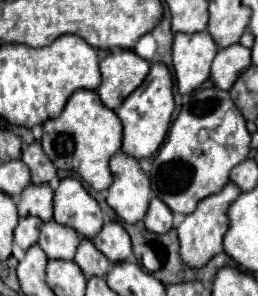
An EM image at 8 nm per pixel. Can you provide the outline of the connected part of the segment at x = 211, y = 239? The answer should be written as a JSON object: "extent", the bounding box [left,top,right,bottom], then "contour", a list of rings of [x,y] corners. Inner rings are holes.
{"extent":[177,184,241,268],"contour":[[[227,184],[221,192],[211,194],[207,198],[203,198],[195,212],[187,214],[185,220],[177,226],[177,236],[179,236],[179,254],[181,260],[189,266],[189,268],[203,268],[213,256],[217,256],[219,252],[223,252],[223,236],[229,228],[229,220],[227,220],[227,208],[237,200],[237,196],[241,194],[241,190],[235,184]]]}

